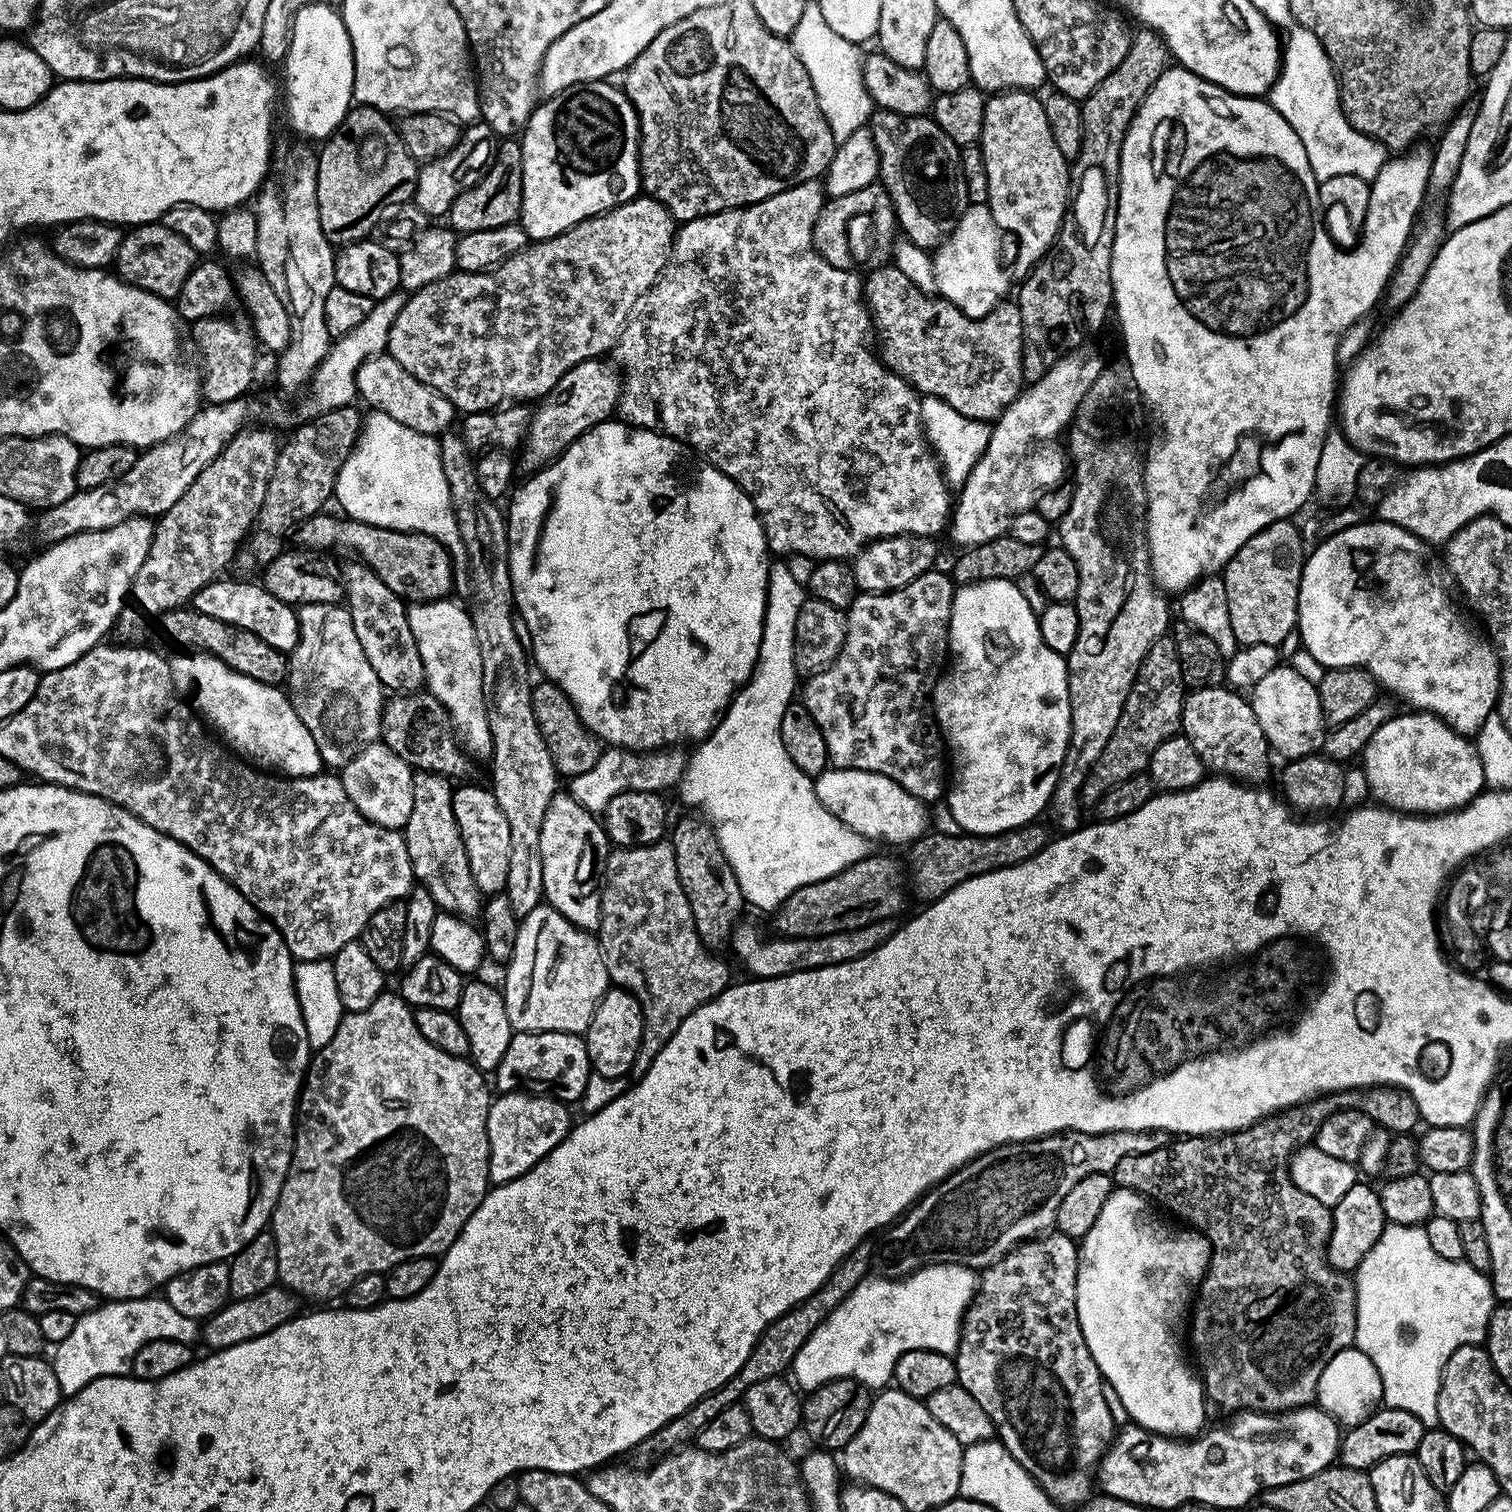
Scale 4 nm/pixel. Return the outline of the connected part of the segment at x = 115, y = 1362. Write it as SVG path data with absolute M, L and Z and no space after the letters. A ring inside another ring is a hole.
M150 1295L142 1299L128 1299L107 1301L101 1303L94 1311L87 1312L86 1315L77 1317L75 1326L69 1337L64 1338L60 1344L53 1349L54 1358L51 1359L51 1366L58 1377L58 1384L61 1393L69 1396L80 1392L90 1382L100 1377L127 1375L131 1369L132 1357L146 1345L147 1342L158 1340L174 1340L189 1345L193 1339L199 1335L199 1323L184 1314L179 1314L178 1310L169 1304L163 1296Z

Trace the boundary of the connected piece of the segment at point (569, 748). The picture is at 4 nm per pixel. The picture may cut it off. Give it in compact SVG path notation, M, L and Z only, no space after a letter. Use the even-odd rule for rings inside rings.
M545 678L541 685L533 687L532 705L542 738L546 738L546 750L550 750L557 773L561 777L571 778L592 769L600 757L602 742L584 724L578 710L572 705L572 699L557 684Z

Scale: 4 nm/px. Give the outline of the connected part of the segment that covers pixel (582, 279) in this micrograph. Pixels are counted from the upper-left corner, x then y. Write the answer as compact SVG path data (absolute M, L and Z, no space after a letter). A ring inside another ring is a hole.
M641 194L636 199L618 204L608 212L602 212L598 216L592 216L589 220L578 222L570 230L558 234L549 240L537 240L529 243L518 254L506 258L497 268L488 272L462 272L455 271L452 275L442 278L436 284L426 286L421 292L413 292L407 297L405 304L390 330L390 338L386 349L387 355L392 356L418 382L426 382L426 386L434 386L438 394L442 394L456 408L457 413L491 412L501 406L507 406L513 402L536 402L547 396L553 386L578 362L603 357L611 353L616 347L616 339L620 331L628 323L633 315L632 307L643 301L649 290L656 285L668 264L668 258L672 255L672 240L676 237L678 224L672 215L657 200L653 200L647 194Z

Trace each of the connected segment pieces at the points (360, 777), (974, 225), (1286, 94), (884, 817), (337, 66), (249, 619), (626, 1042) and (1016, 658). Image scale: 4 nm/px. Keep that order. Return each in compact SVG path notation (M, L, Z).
M377 742L362 749L339 773L339 778L346 786L346 794L350 794L350 802L358 806L364 817L383 828L400 830L410 818L410 806L414 806L413 775L413 769L398 754Z
M969 204L962 218L944 238L943 244L935 249L932 265L936 275L936 289L939 295L949 302L962 314L977 320L990 314L997 306L1005 303L1008 292L1008 272L1000 261L1000 236L1002 229L994 222L991 210L987 204Z
M1292 26L1289 30L1288 40L1286 36L1282 44L1280 74L1270 89L1270 103L1302 139L1317 181L1338 174L1354 174L1363 180L1375 181L1378 170L1388 159L1388 151L1372 136L1350 126L1341 110L1336 73L1328 61L1326 50L1310 30L1299 26Z
M832 766L815 777L814 783L818 802L822 802L822 806L834 814L834 818L870 842L885 840L888 844L908 846L929 831L925 801L898 786L894 778L886 778L886 774Z
M320 2L300 10L292 24L292 41L283 58L282 67L284 96L288 99L288 120L293 130L300 135L297 137L317 142L327 140L354 104L354 54L343 15L337 9L335 12L330 5Z
M217 578L202 586L192 596L191 607L210 618L218 618L218 622L226 622L230 626L250 630L250 634L258 634L262 642L270 642L270 646L274 646L280 652L290 654L294 651L300 637L300 617L297 609L274 598L274 594L265 590L263 583L251 584L248 580L224 579Z
M609 987L598 1002L598 1006L590 1018L588 1031L584 1036L593 1073L606 1078L628 1076L631 1067L634 1066L635 1054L638 1053L642 1026L643 1010L635 996L627 988Z
M987 580L977 584L965 584L957 587L956 597L952 603L950 626L948 627L948 651L950 659L946 671L936 681L936 689L932 692L932 707L936 710L936 723L940 725L947 751L950 753L950 783L946 788L948 812L957 824L957 829L973 836L996 836L999 832L1023 828L1033 823L1040 811L1049 807L1052 791L1058 782L1058 774L1062 766L1062 758L1066 758L1068 739L1072 729L1070 718L1070 694L1068 693L1068 661L1059 656L1046 642L1042 642L1042 630L1038 615L1030 608L1029 602L1023 597L1017 581Z

